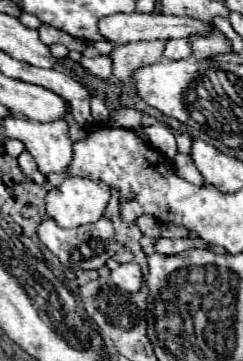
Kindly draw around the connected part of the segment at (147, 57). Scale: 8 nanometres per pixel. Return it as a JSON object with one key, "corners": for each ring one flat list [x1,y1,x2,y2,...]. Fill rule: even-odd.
{"corners":[[137,41,115,47,111,51,113,59,113,75,121,83,133,83,133,71,143,65,159,63,163,57,165,41]]}

